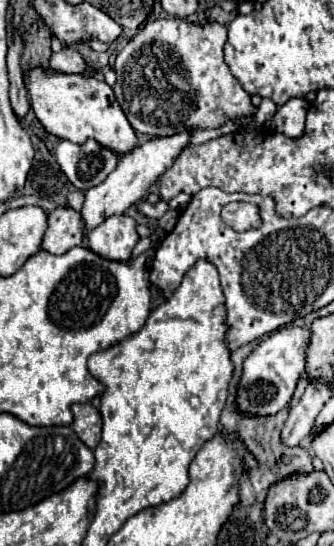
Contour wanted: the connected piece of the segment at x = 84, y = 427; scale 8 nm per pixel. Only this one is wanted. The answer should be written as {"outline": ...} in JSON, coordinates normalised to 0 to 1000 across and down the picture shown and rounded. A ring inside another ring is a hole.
{"outline":[[[269,738],[216,742],[210,749],[222,760],[222,775],[216,775],[222,793],[240,800],[240,808],[257,819],[281,822],[287,811],[299,808],[299,789],[305,789],[305,764],[293,749],[281,749]]]}

